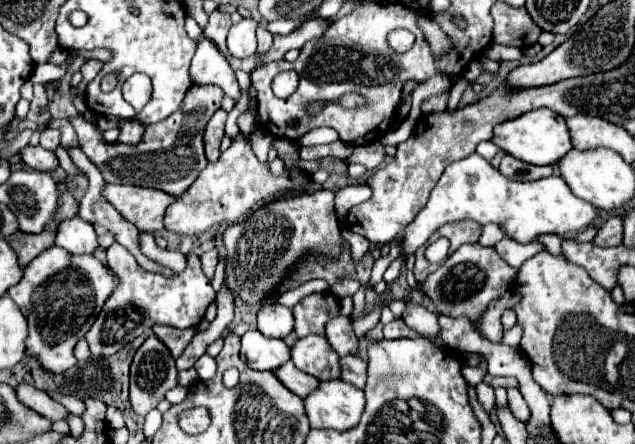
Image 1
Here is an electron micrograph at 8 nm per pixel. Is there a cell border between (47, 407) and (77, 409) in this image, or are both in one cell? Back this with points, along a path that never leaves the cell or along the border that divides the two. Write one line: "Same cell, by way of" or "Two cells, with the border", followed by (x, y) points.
Two cells, with the border (47, 391), (47, 395), (49, 395), (49, 397), (51, 399), (54, 399), (57, 403), (63, 405), (63, 407), (67, 409), (68, 413)

